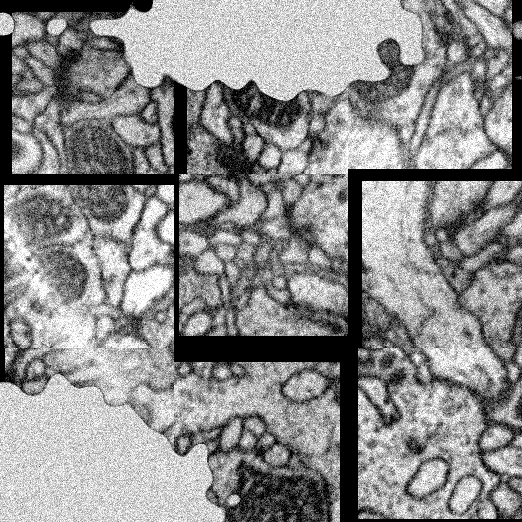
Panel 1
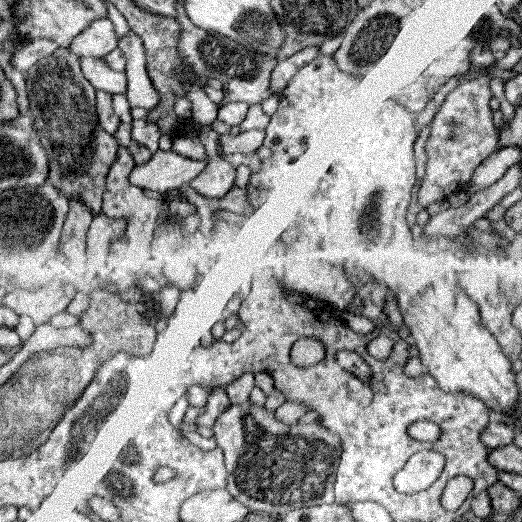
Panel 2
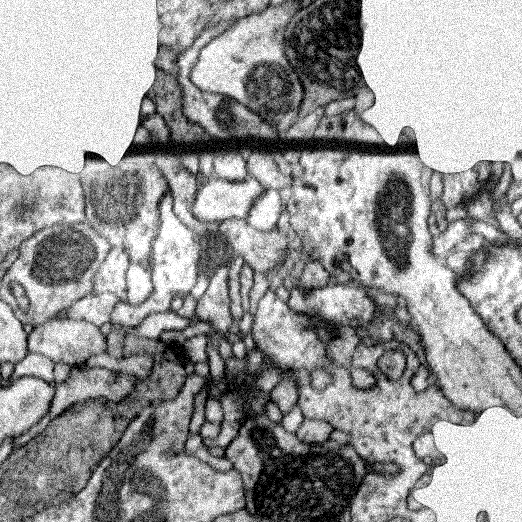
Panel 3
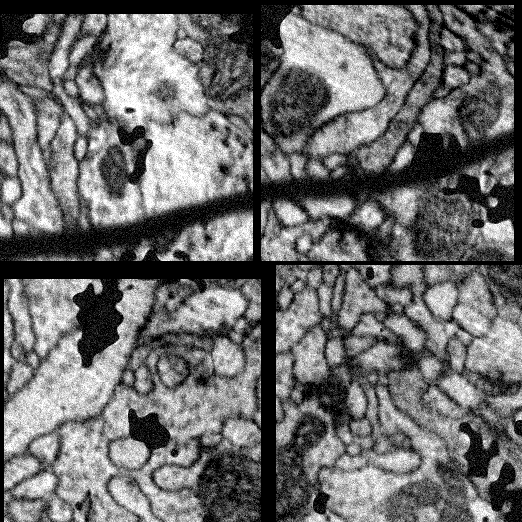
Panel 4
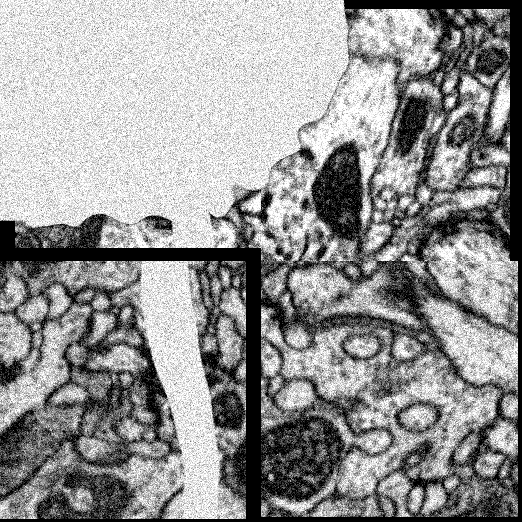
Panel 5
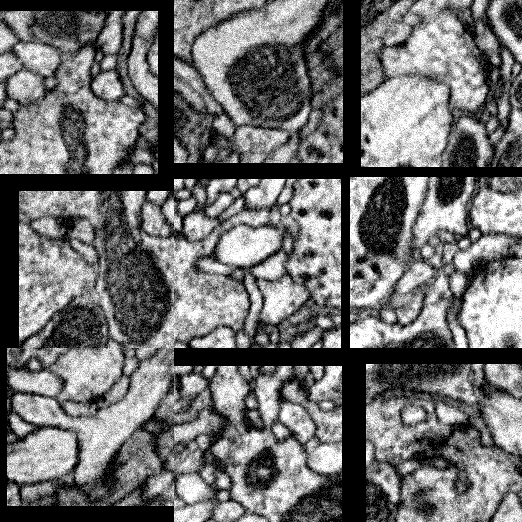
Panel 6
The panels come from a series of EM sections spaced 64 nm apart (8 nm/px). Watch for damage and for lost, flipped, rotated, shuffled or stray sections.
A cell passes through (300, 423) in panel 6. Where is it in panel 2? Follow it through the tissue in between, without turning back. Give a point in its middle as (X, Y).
(263, 380)

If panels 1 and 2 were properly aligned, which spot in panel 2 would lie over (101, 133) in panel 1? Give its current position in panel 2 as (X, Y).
(62, 72)

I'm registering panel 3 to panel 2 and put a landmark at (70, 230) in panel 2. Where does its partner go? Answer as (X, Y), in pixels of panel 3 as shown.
(113, 265)

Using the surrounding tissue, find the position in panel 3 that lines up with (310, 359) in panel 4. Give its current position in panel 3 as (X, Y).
(264, 365)

